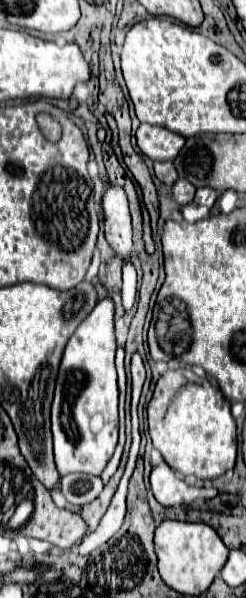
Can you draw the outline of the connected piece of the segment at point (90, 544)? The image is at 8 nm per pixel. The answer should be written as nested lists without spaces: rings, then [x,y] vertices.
[[[124,473],[124,475],[122,475],[122,481],[120,481],[120,485],[118,485],[118,491],[116,491],[116,495],[114,495],[114,499],[112,499],[106,515],[102,517],[98,529],[92,531],[92,533],[84,539],[84,543],[80,543],[80,553],[82,553],[82,555],[88,555],[88,553],[92,553],[94,549],[98,549],[100,545],[104,545],[106,541],[110,541],[110,539],[116,535],[116,531],[122,527],[124,515],[126,515],[128,481],[130,481],[130,475]]]

